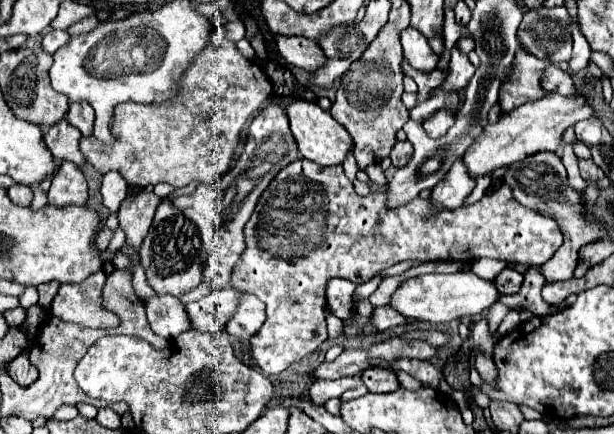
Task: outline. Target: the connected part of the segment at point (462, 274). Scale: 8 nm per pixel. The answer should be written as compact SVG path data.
M472 269L470 271L456 271L450 275L422 275L406 281L402 287L396 289L396 293L390 299L390 307L394 307L404 317L414 317L418 321L428 323L448 323L454 319L474 317L484 313L488 307L492 307L500 299L500 291L492 281L480 279Z

